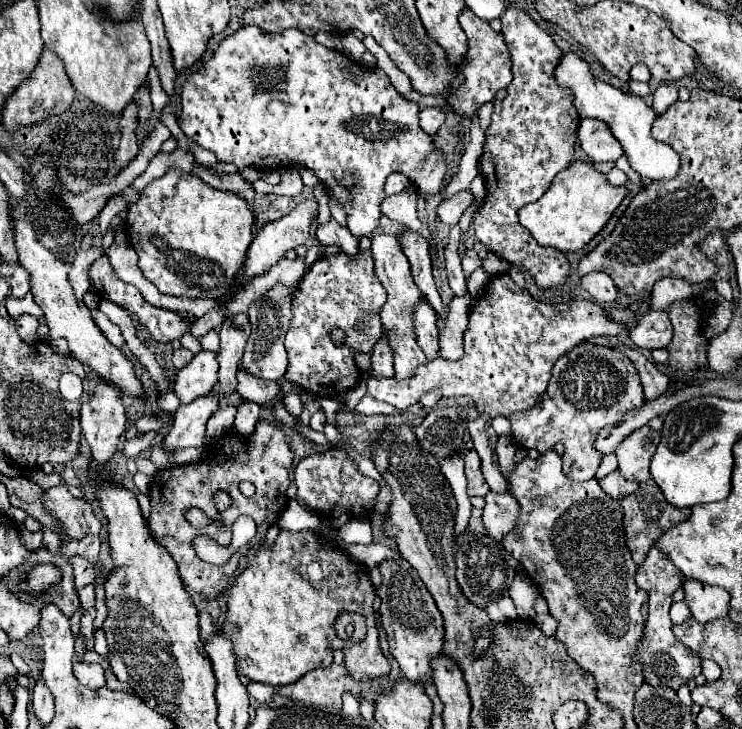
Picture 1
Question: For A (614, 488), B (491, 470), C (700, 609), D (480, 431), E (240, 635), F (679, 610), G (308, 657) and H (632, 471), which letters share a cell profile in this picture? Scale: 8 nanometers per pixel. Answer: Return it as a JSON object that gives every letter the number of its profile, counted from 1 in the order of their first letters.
{"A":1,"B":2,"C":3,"D":2,"E":4,"F":5,"G":4,"H":6}

